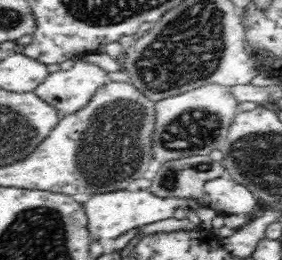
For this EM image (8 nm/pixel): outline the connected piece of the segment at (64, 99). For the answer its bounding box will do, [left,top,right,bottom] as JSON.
[34,62,108,117]

